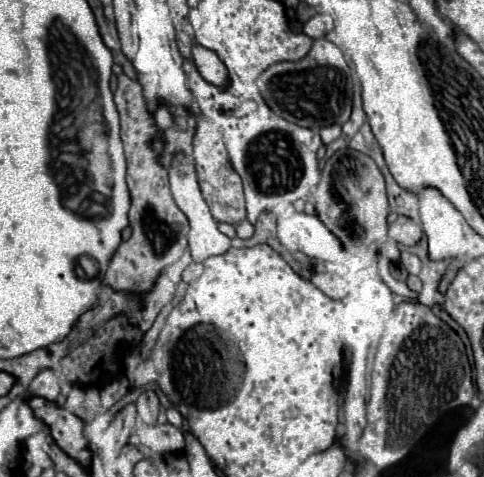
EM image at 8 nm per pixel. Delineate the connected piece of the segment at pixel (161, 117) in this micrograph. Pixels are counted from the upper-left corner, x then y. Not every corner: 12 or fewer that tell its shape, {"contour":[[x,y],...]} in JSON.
{"contour":[[166,106],[156,110],[158,128],[172,128],[172,116]]}

